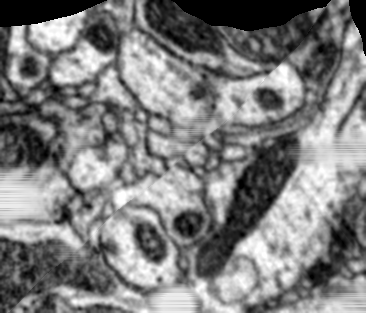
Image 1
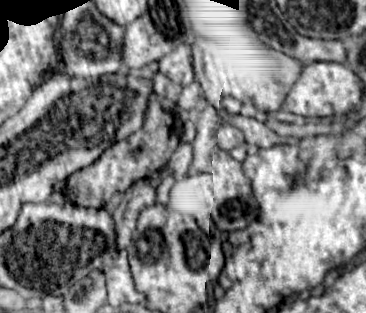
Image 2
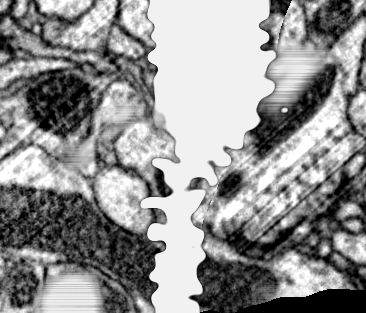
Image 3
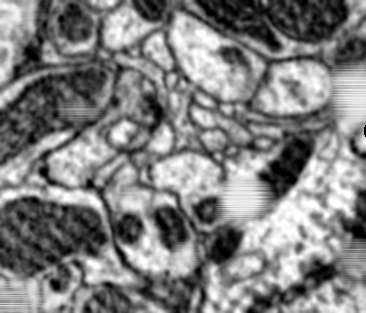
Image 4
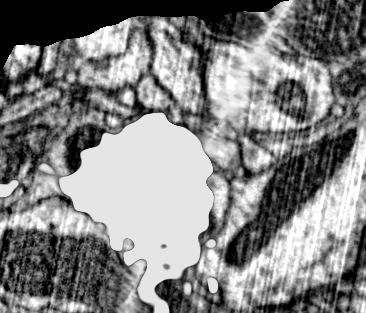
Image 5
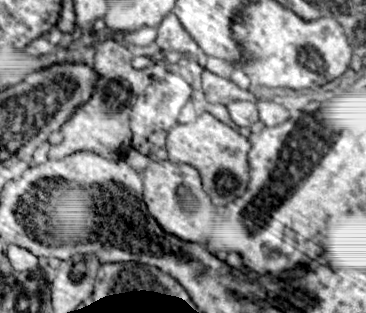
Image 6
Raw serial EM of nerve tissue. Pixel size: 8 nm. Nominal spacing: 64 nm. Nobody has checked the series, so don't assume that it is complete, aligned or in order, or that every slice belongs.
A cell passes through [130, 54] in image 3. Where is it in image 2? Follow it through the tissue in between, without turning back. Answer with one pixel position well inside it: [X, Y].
[177, 65]

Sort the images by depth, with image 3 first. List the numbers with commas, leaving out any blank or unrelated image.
3, 5, 6, 1, 4, 2

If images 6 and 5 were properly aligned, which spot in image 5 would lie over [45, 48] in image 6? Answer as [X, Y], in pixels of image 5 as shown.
[24, 98]

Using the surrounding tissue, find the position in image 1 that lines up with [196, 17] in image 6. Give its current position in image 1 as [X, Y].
[131, 73]

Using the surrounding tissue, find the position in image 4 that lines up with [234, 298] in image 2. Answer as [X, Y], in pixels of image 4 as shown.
[213, 301]

